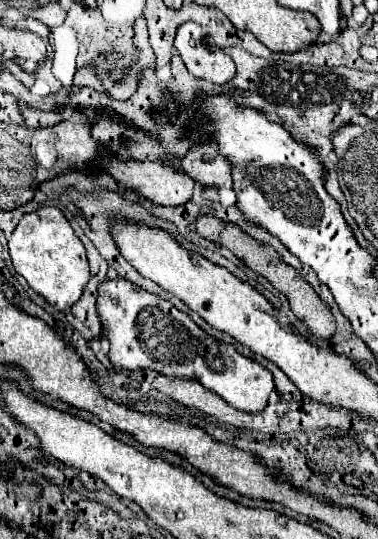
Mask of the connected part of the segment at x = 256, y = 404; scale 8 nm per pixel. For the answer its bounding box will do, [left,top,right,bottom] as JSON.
[97,278,275,412]

